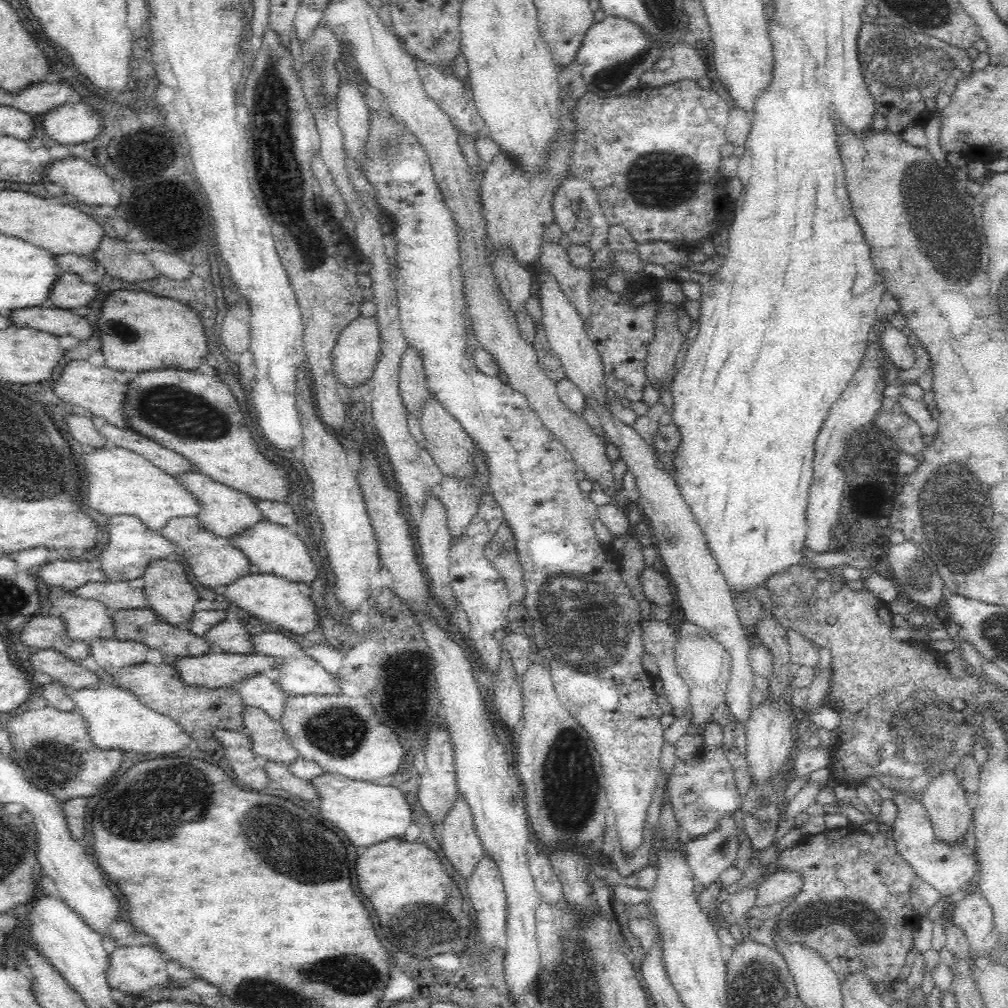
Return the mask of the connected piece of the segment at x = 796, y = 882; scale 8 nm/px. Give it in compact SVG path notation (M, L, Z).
M772 869L770 875L762 881L758 894L756 894L756 906L768 906L782 902L794 896L802 890L804 877L796 871L780 871Z

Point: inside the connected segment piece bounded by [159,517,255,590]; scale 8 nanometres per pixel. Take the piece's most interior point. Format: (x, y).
(215, 562)

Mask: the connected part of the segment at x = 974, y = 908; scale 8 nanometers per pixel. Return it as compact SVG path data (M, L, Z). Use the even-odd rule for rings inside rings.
M978 891L967 894L949 910L949 919L955 926L960 926L969 941L970 959L990 954L994 944L987 941L987 936L995 926L992 905Z

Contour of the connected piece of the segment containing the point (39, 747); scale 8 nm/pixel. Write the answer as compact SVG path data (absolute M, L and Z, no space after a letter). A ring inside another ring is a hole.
M46 705L44 708L31 709L20 715L12 713L11 716L14 718L6 722L6 730L10 733L9 740L13 747L14 763L23 772L28 782L61 801L60 807L64 811L64 819L66 819L66 825L72 837L77 841L81 840L89 830L88 820L86 820L88 800L82 796L95 796L102 793L104 786L108 786L106 780L114 772L118 772L122 762L126 760L126 752L120 752L118 749L100 750L96 748L86 729L86 719L84 715L80 715L78 710L64 712Z

